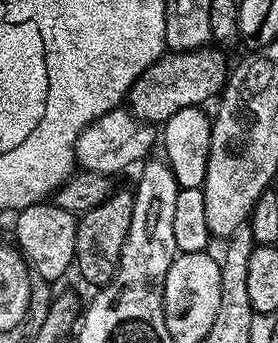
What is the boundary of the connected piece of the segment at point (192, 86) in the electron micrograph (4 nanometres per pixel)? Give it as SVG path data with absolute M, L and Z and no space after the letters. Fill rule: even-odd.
M208 46L194 48L192 52L171 52L160 56L156 64L149 66L139 75L137 82L133 82L125 97L129 111L138 120L159 126L177 110L206 105L206 100L214 101L222 93L229 75L229 63L222 54L218 47Z

